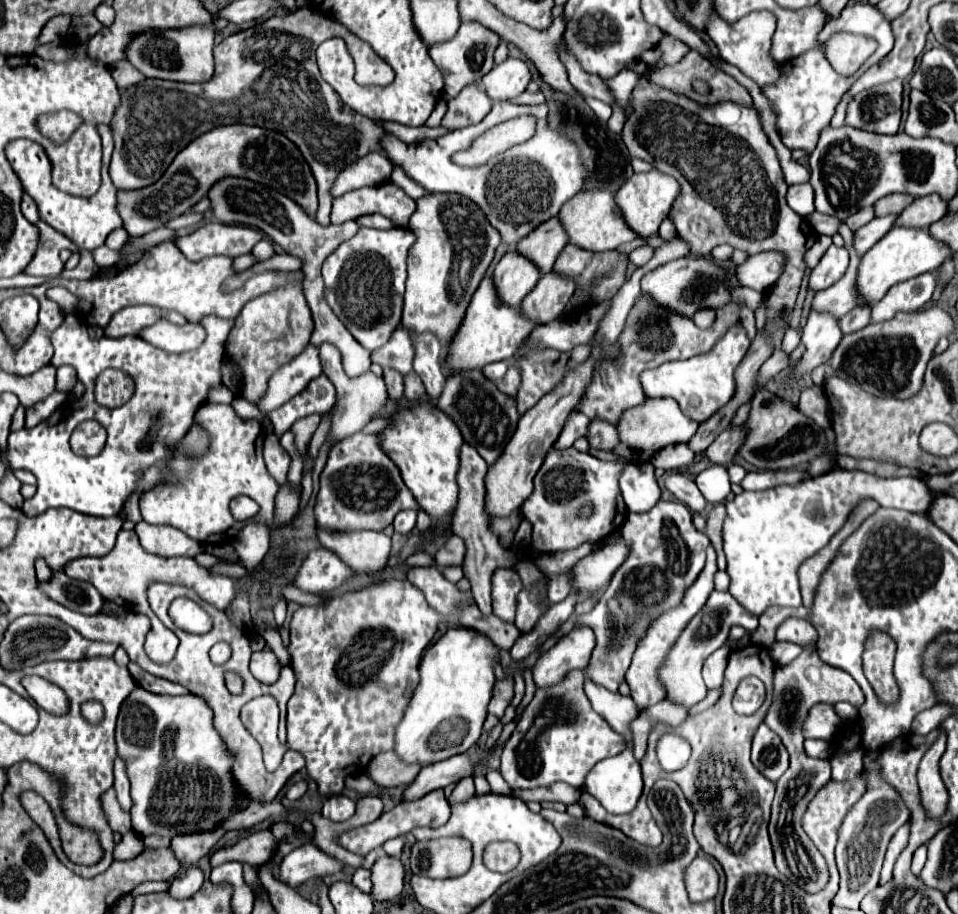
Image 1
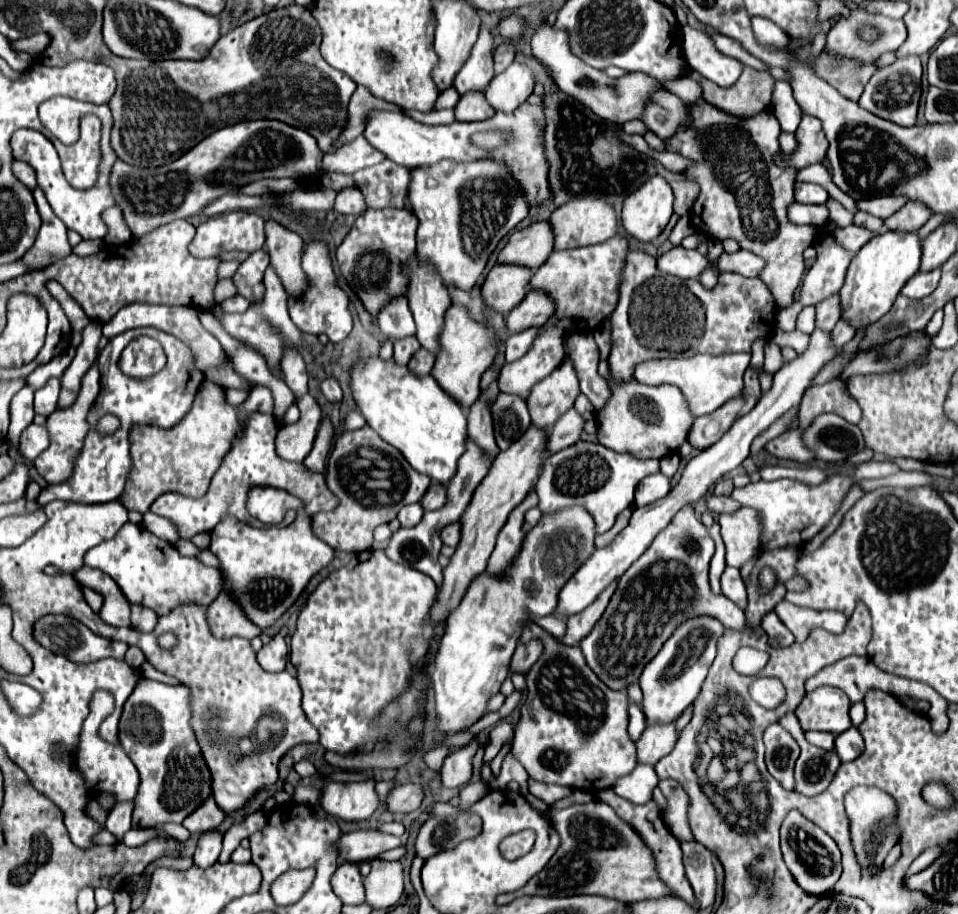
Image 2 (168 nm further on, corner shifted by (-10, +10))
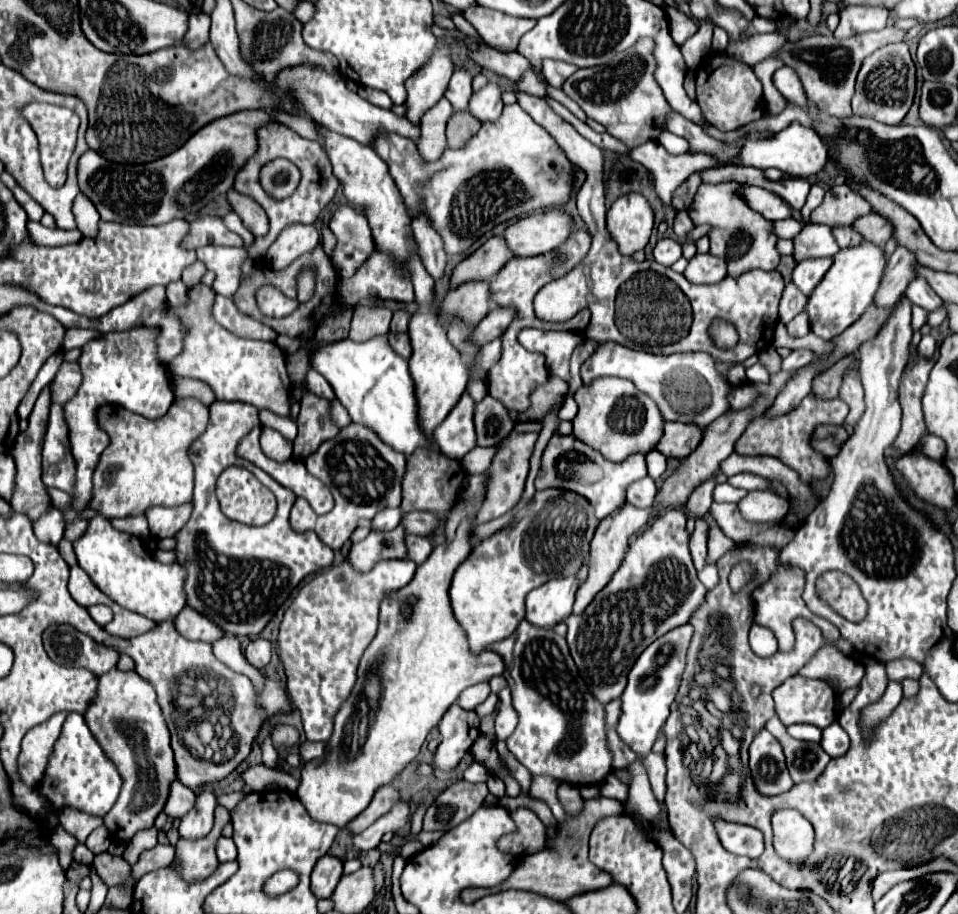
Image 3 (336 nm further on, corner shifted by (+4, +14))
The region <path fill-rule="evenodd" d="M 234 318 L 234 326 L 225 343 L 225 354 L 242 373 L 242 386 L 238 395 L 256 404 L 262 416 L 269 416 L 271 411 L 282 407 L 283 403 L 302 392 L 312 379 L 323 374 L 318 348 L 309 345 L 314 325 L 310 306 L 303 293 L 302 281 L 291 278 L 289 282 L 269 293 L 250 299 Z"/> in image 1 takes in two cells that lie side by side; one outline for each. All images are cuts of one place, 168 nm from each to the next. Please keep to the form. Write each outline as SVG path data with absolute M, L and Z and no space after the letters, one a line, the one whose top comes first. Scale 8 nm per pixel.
M291 278L269 293L250 299L234 318L234 326L225 343L225 354L242 373L242 386L238 395L256 404L266 392L272 374L281 364L301 353L310 342L314 325L302 281Z
M306 345L301 353L281 364L268 381L266 392L256 402L262 416L269 416L271 411L282 407L302 392L307 383L323 374L318 348Z

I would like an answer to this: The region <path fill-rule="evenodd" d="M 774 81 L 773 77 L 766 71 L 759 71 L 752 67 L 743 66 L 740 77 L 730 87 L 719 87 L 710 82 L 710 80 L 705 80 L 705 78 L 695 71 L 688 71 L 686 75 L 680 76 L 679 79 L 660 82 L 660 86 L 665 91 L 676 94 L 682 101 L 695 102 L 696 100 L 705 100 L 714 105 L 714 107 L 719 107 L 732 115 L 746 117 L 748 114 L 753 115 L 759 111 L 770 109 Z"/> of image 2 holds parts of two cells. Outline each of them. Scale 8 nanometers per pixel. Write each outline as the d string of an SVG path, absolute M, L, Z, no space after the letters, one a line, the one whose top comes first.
M743 66L736 82L725 88L705 80L695 71L688 71L687 75L700 85L703 100L732 115L746 117L770 109L775 80L766 71Z
M683 75L679 79L671 79L666 82L660 82L660 86L665 91L676 94L679 99L685 102L695 102L696 100L703 100L700 85L695 83L689 76Z

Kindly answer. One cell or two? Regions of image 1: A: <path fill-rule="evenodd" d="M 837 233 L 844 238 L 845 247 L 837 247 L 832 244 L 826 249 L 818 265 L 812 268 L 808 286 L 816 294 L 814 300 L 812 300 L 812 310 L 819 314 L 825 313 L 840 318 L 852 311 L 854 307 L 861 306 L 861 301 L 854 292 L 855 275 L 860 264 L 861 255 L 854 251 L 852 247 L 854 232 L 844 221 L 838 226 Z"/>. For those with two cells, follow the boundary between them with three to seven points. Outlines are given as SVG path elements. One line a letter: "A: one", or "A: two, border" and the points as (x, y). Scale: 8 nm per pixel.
A: two, border (845, 247), (848, 251), (848, 266), (845, 272), (833, 284), (815, 293)

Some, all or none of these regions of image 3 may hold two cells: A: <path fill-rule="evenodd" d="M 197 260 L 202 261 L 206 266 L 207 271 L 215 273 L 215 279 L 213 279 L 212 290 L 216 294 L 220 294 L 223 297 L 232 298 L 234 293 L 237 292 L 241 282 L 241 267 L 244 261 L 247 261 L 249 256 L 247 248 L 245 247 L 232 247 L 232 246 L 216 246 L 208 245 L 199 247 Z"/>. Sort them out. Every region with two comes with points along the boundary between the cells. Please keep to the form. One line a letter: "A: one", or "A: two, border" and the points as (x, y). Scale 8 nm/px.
A: one

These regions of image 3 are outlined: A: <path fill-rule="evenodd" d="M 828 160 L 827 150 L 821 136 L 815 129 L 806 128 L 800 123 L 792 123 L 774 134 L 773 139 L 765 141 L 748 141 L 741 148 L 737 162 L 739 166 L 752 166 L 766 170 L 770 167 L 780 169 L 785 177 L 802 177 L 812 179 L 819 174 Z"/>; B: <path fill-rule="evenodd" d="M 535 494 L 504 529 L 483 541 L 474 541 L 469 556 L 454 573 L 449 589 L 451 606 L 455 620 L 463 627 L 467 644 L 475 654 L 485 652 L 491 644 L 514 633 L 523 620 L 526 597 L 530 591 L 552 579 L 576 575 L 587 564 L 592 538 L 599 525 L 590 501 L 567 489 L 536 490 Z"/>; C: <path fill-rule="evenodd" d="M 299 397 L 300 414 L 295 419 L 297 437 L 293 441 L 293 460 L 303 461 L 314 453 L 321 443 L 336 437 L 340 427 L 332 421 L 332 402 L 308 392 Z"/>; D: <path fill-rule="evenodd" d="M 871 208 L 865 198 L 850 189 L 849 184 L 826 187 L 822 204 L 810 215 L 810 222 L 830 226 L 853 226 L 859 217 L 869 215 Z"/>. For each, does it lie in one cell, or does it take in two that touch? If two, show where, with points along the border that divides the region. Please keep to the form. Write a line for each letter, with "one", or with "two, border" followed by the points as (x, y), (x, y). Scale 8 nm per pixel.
A: one
B: one
C: one
D: one

